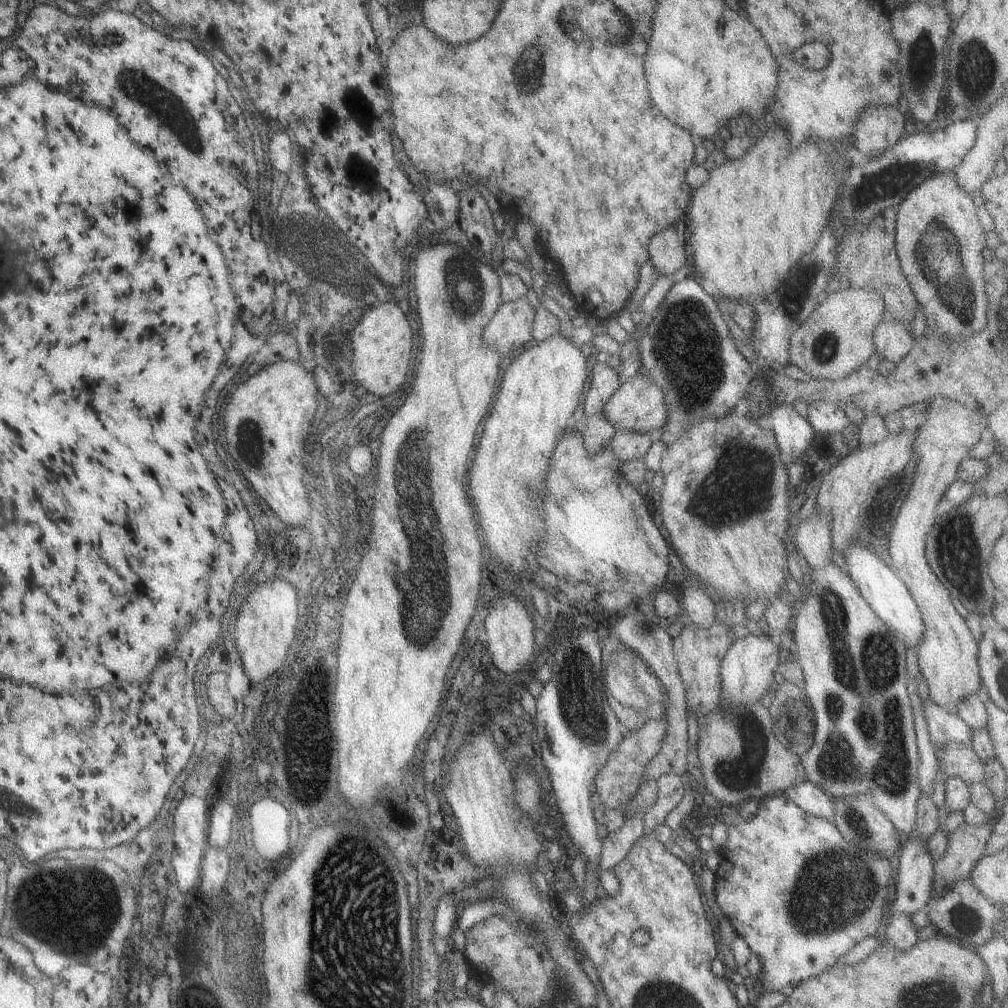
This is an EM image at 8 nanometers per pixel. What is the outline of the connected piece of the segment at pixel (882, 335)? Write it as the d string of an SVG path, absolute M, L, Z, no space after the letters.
M879 321L872 332L874 352L880 359L896 363L910 349L913 340L909 335L909 323Z

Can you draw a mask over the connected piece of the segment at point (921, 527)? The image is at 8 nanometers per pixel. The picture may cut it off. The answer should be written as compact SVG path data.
M941 397L928 401L925 420L917 427L912 440L912 452L916 457L913 466L915 476L912 476L911 488L892 520L886 542L889 568L909 591L923 623L922 637L916 646L916 658L918 672L927 684L927 696L939 708L955 714L956 704L964 697L977 695L980 685L976 641L967 629L964 618L955 611L950 594L927 566L925 534L933 526L935 504L947 486L957 479L957 467L979 440L979 432L983 428L985 416L975 414L975 410L969 410L967 405Z

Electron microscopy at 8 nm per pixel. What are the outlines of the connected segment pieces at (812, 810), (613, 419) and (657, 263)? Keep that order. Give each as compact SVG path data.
M805 780L799 784L787 787L783 792L783 795L793 802L795 806L803 809L807 814L833 823L833 798L828 797L813 783Z
M637 371L631 378L624 380L609 396L601 410L602 417L609 422L615 431L633 431L650 434L662 426L666 410L662 401L662 392L654 385L646 374Z
M676 224L665 228L663 232L657 232L653 240L649 240L647 252L649 256L647 262L657 271L661 277L672 275L685 264L685 242L677 240L676 235L680 227Z

